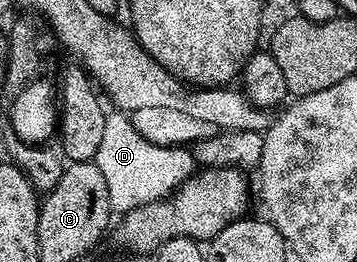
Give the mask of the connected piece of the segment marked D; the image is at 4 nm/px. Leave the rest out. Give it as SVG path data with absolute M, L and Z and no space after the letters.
M119 110L109 111L106 115L106 127L94 163L98 170L102 170L102 178L106 178L110 206L116 214L171 196L181 184L191 179L198 168L187 147L155 145L147 141L132 125L131 115Z

